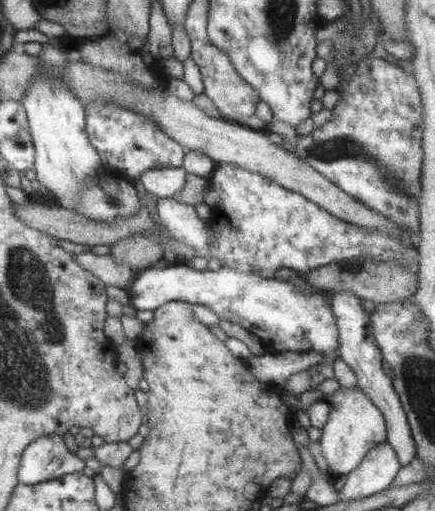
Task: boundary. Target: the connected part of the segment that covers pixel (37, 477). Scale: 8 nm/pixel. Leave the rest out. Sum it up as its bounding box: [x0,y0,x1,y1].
[17,433,88,485]

